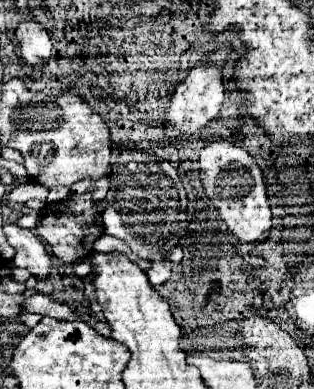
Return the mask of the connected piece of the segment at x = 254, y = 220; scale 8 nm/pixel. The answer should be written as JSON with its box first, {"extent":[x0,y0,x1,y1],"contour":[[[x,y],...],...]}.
{"extent":[192,140,272,242],"contour":[[[214,140],[200,150],[198,162],[200,162],[200,180],[204,184],[204,192],[214,207],[194,212],[192,220],[210,220],[222,216],[228,230],[240,242],[258,240],[260,234],[272,226],[272,214],[270,214],[264,174],[256,164],[256,158],[246,148],[236,146],[230,140]]]}

